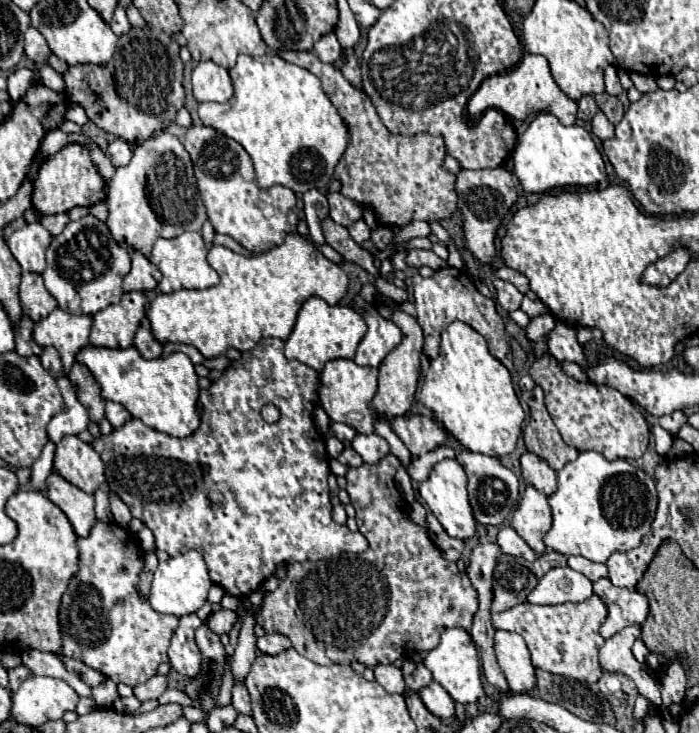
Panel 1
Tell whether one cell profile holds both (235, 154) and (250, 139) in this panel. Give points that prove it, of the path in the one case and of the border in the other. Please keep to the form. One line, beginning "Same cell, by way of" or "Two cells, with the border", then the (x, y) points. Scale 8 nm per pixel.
Two cells, with the border (207, 127), (223, 133), (223, 135), (234, 139), (243, 146), (243, 149), (251, 156), (259, 186)

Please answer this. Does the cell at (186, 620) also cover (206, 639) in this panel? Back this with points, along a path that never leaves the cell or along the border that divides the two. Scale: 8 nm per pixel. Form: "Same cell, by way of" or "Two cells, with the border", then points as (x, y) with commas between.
Two cells, with the border (191, 678), (196, 677), (201, 670), (201, 652), (199, 651), (199, 648), (197, 647), (195, 641), (195, 631), (197, 631), (197, 629), (204, 622)

